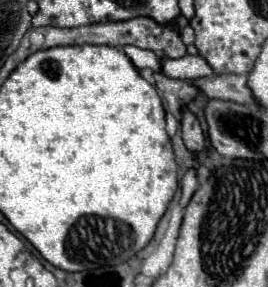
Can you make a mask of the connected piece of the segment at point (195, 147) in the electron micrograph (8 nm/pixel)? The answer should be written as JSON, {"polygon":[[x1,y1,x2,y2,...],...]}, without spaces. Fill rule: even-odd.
{"polygon":[[182,107,182,119,180,119,180,129,182,129,182,139,184,139,184,145,190,149,190,151,198,151,200,153,200,159,204,159,204,133,200,129,200,123,196,119,196,115,188,109,188,107]]}

